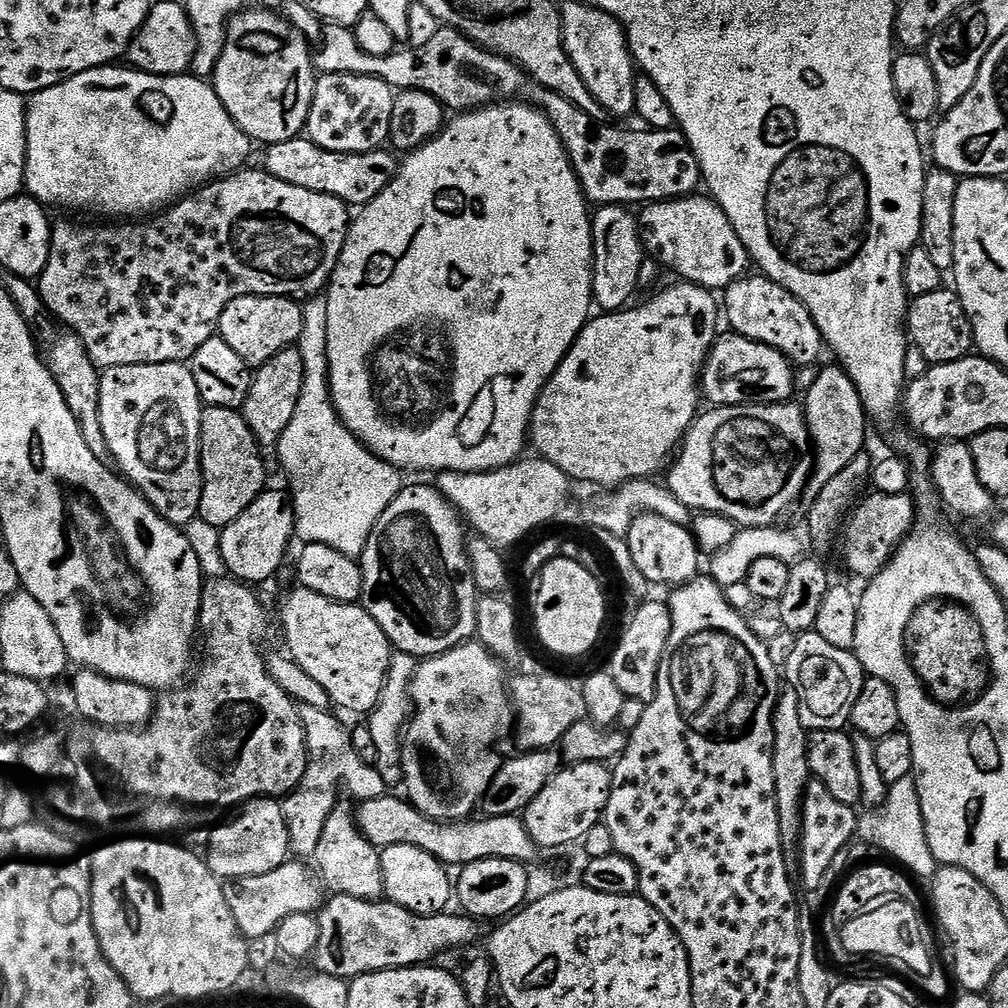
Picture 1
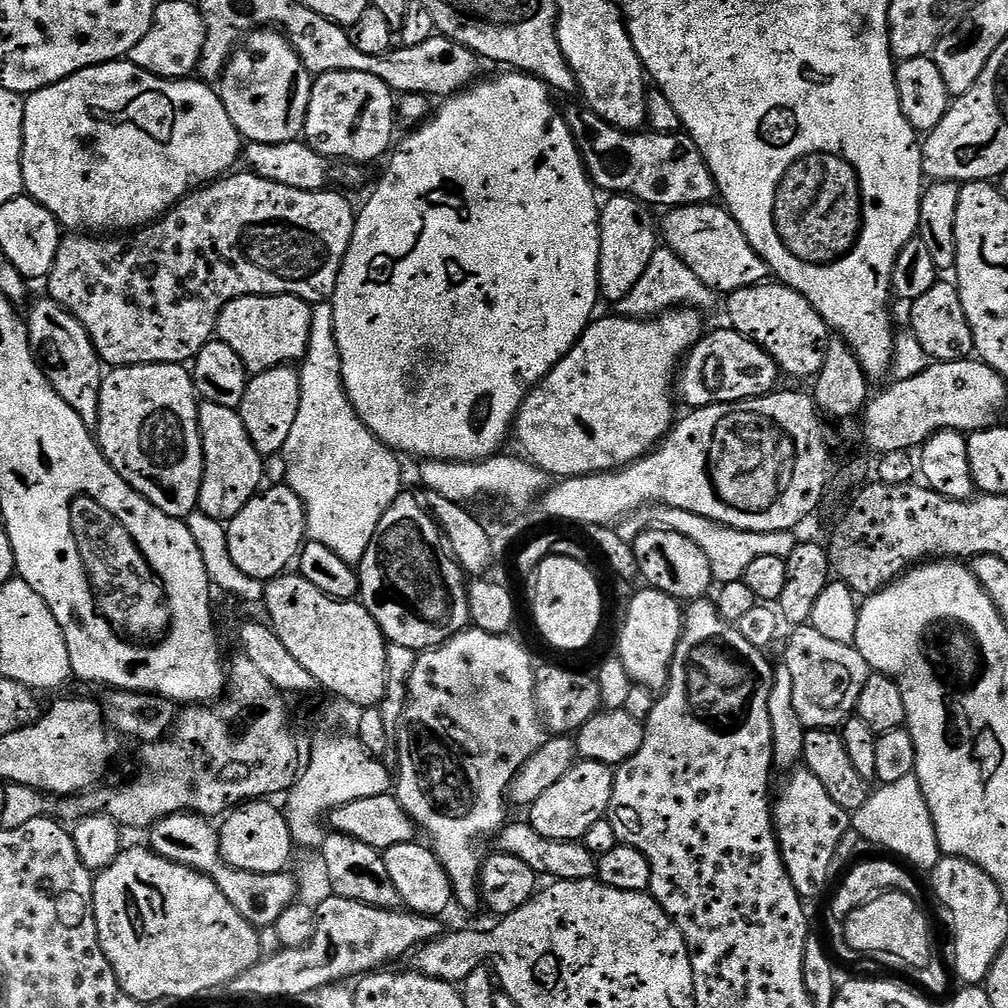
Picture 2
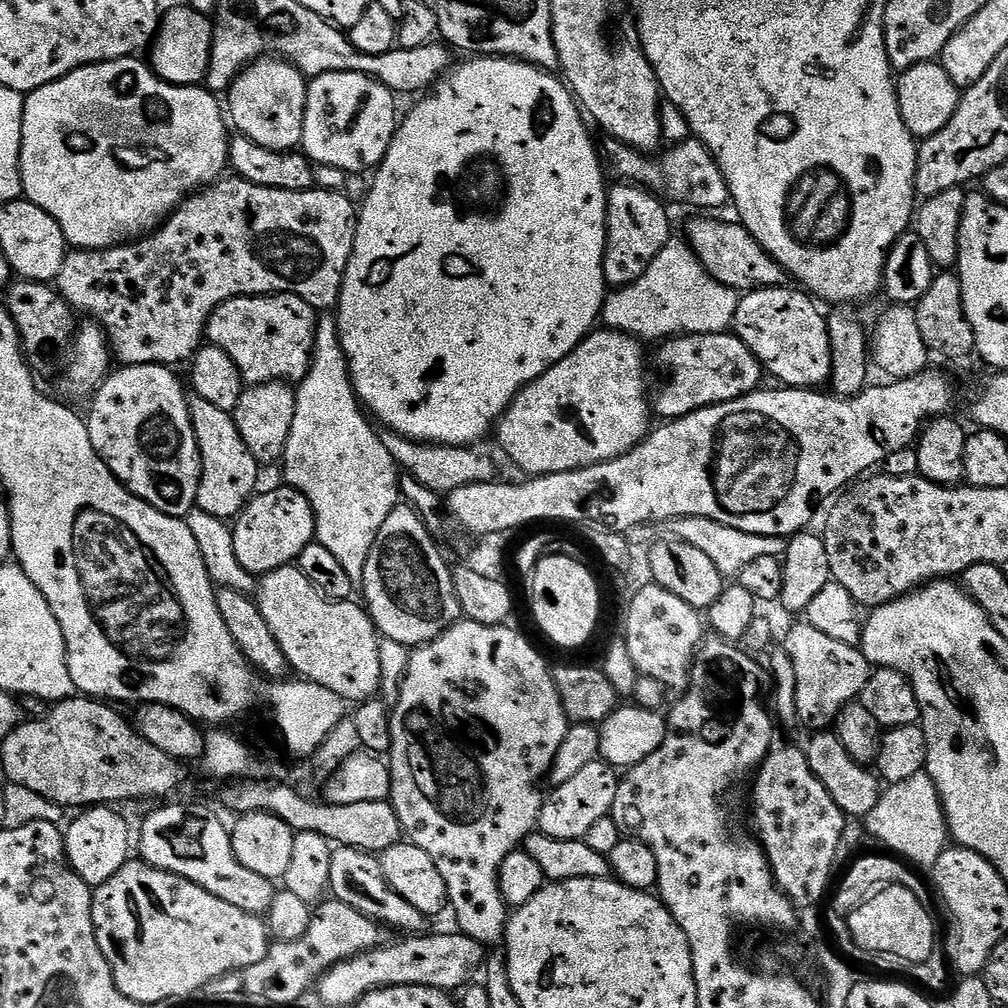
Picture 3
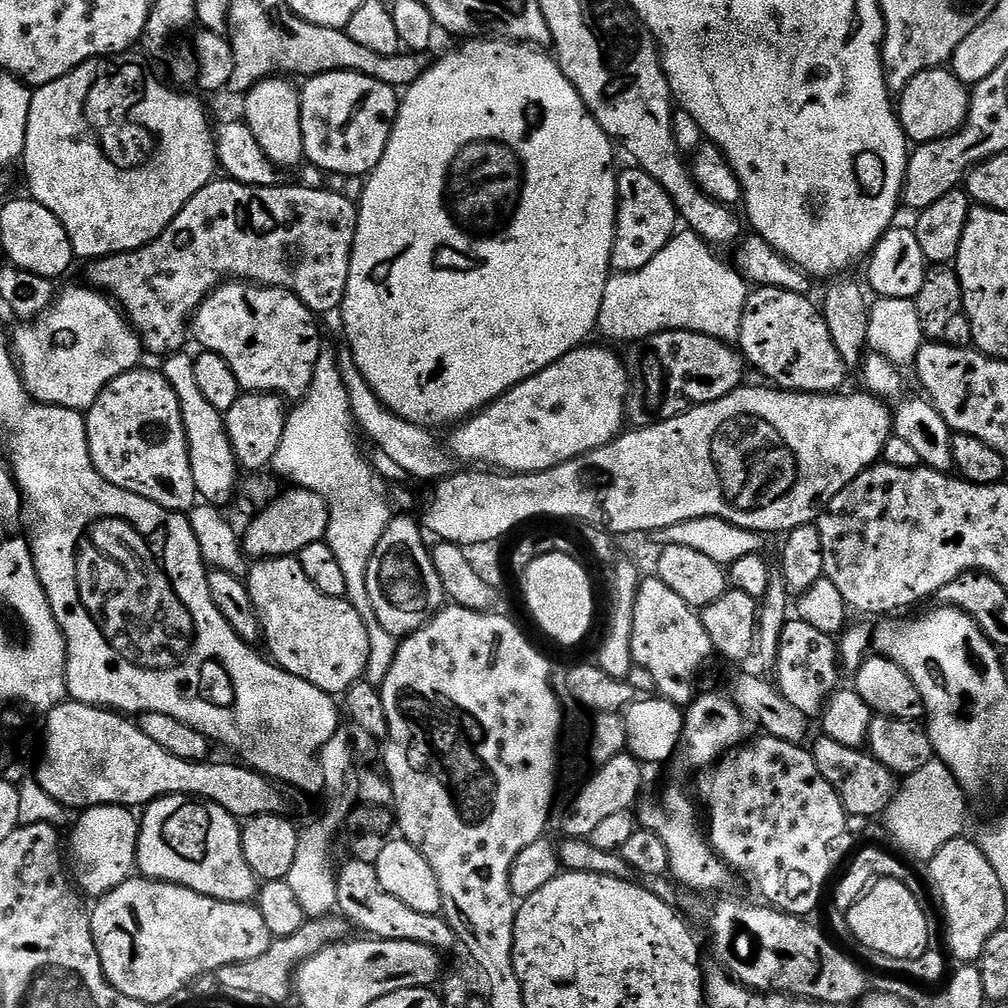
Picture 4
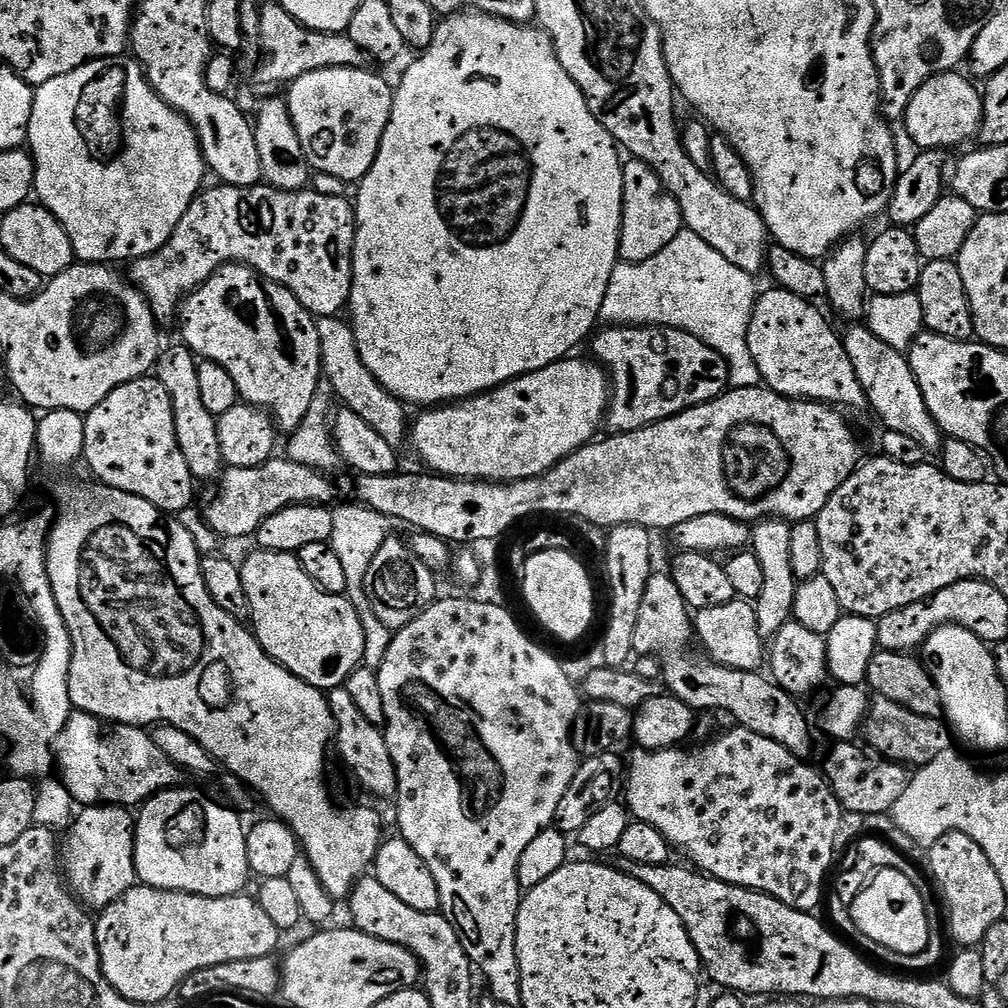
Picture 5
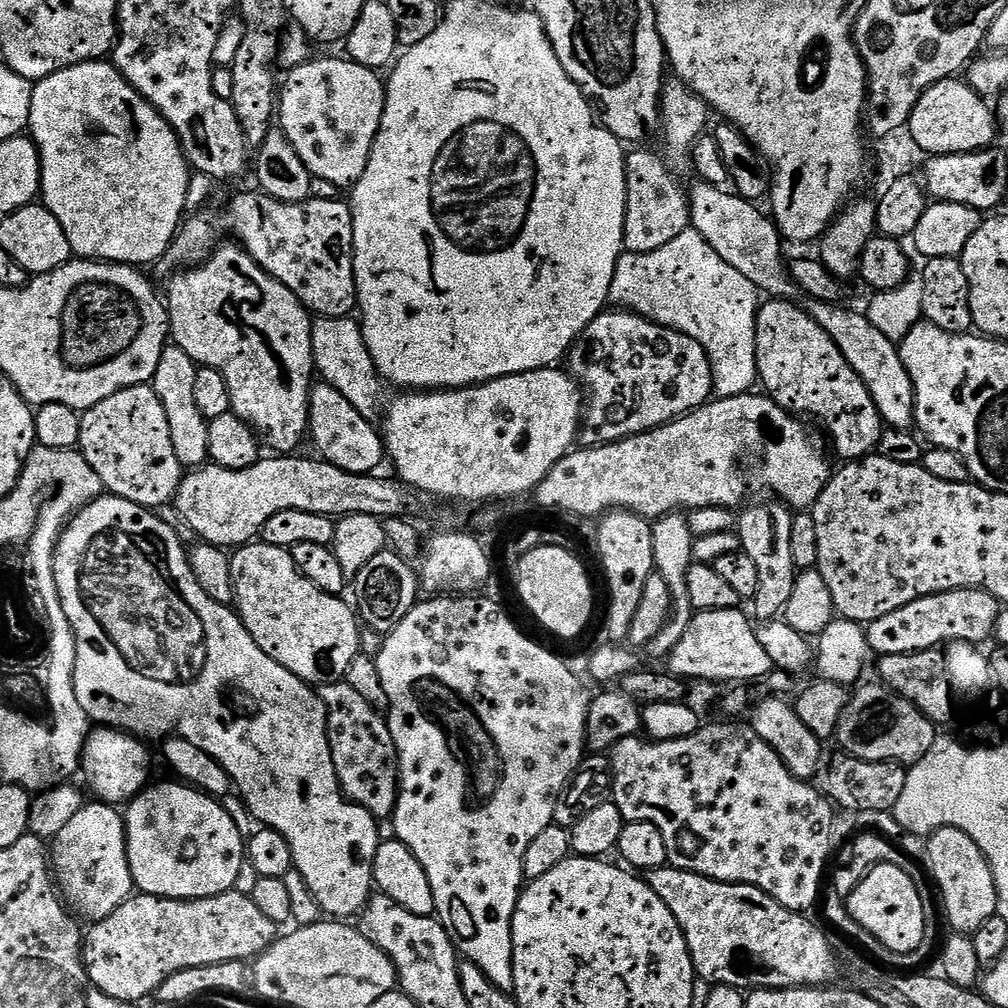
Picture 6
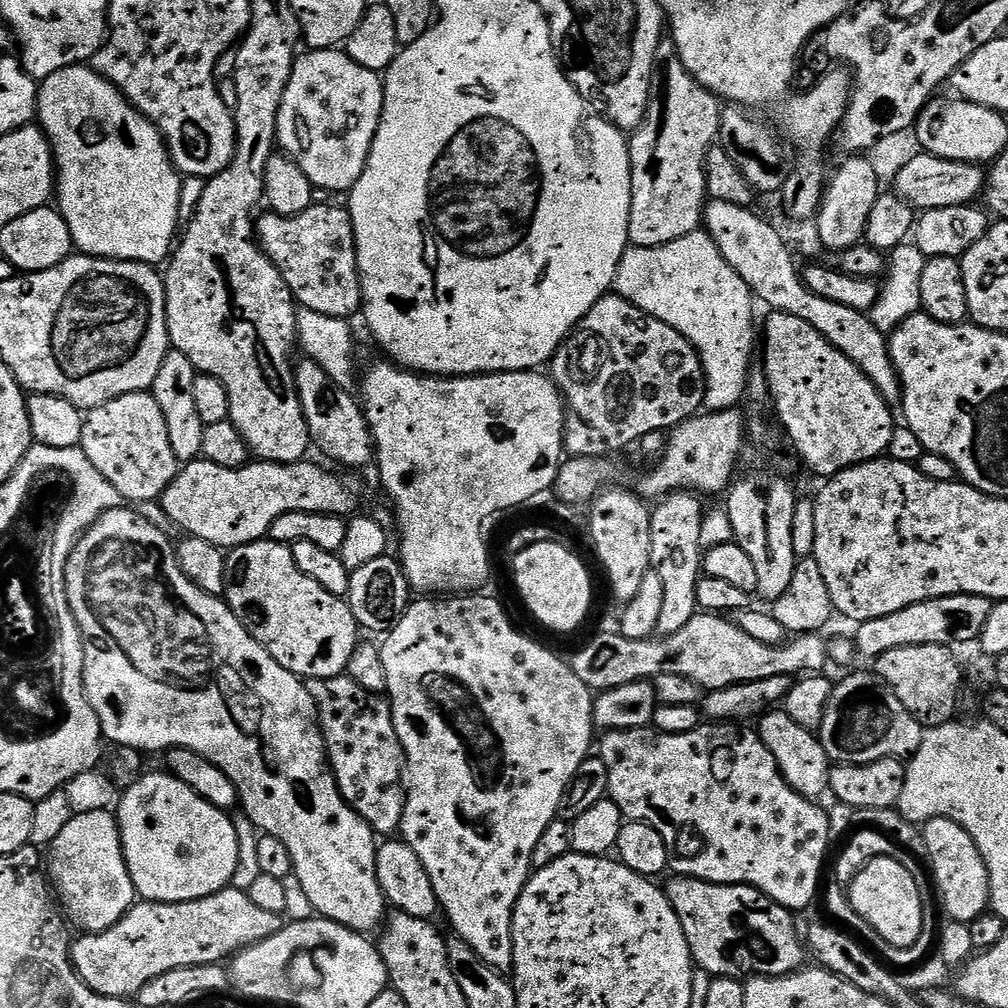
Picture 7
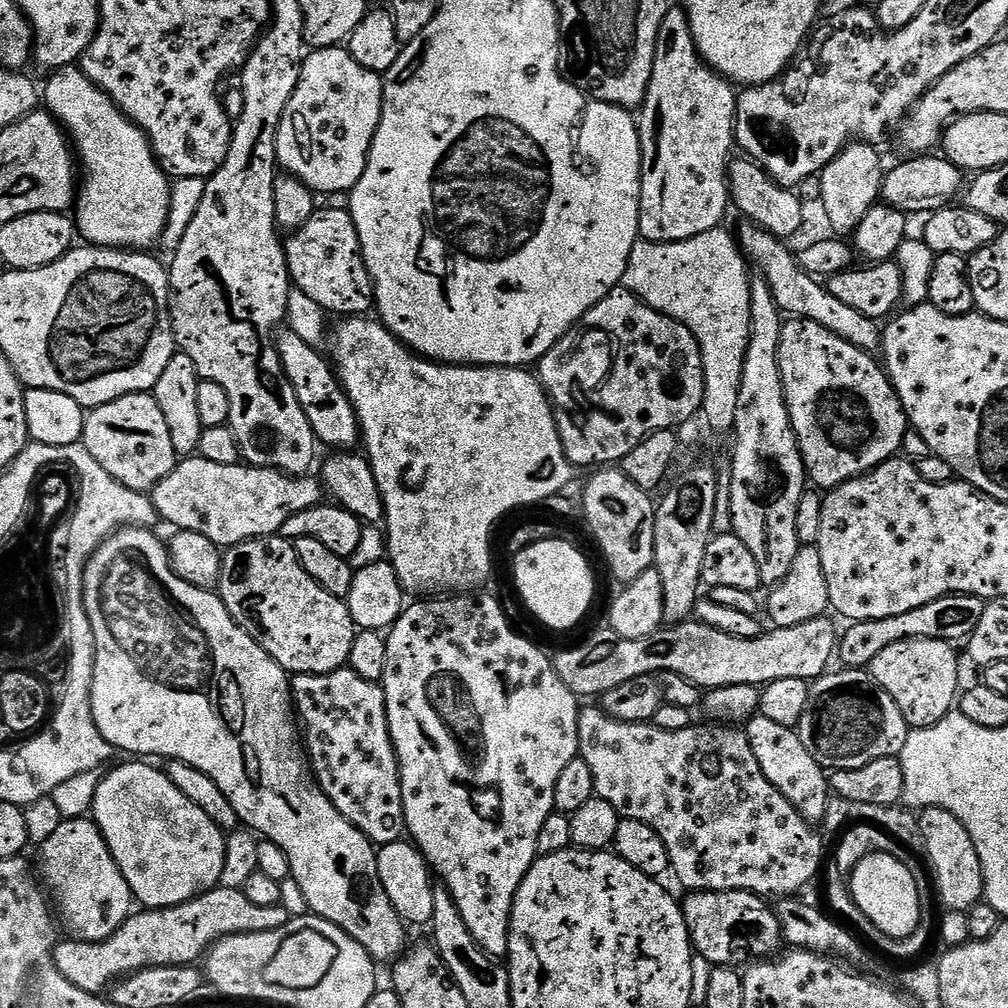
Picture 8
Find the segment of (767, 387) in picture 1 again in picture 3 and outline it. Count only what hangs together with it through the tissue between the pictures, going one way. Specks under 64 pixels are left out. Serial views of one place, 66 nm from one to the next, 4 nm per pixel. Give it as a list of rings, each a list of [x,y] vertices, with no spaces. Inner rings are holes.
[[[731,331],[701,336],[681,334],[663,341],[657,348],[660,349],[656,352],[656,364],[664,385],[660,388],[660,397],[654,400],[654,408],[664,418],[688,416],[712,404],[749,396],[761,387],[760,379],[766,376],[760,359]]]

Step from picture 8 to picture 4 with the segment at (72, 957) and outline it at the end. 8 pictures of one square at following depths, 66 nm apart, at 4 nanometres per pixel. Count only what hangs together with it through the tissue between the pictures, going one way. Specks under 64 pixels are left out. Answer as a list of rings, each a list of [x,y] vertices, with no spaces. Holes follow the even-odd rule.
[[[143,874],[133,875],[114,890],[99,897],[95,904],[96,909],[93,907],[90,915],[94,946],[98,950],[102,970],[109,982],[119,992],[126,994],[126,998],[134,998],[145,1006],[165,1002],[171,995],[195,985],[196,979],[207,972],[238,962],[250,962],[250,958],[266,954],[274,939],[255,903],[215,900],[181,884],[149,880]]]

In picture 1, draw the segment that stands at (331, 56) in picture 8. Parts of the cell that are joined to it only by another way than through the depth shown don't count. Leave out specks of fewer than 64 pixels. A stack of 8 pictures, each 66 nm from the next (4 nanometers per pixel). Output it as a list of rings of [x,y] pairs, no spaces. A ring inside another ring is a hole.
[[[350,74],[321,75],[316,82],[308,115],[307,139],[326,150],[346,154],[383,149],[389,143],[393,97],[394,89],[378,78]]]

